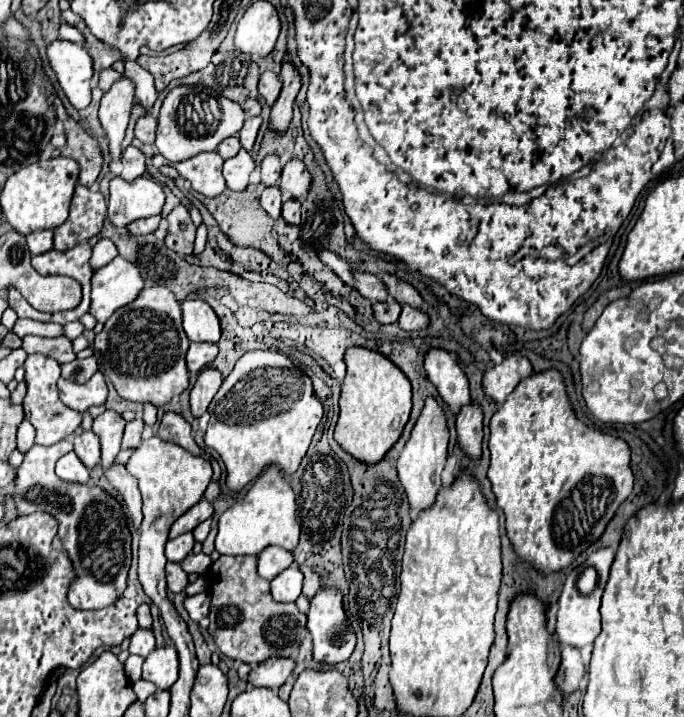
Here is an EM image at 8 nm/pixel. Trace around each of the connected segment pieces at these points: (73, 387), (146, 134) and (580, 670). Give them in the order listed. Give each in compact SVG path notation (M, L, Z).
M97 372L85 384L75 384L71 380L59 378L57 386L59 386L61 402L79 412L85 412L91 406L101 406L107 400L107 384L105 384L101 372Z
M147 114L137 120L135 138L139 138L143 144L153 144L155 142L155 128L157 128L157 120Z
M565 646L561 650L561 666L555 674L555 686L561 690L563 698L579 690L579 680L583 678L583 674L585 674L585 666L583 666L579 650Z

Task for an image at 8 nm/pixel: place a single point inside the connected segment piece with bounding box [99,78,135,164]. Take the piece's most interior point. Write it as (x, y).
(116, 105)

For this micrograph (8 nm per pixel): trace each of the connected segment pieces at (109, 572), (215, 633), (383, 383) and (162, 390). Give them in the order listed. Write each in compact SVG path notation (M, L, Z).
M61 440L51 446L33 446L17 468L13 500L19 514L37 510L49 512L59 522L59 540L73 562L75 578L69 586L69 604L73 608L105 608L123 596L127 572L131 566L131 534L121 504L97 486L65 482L55 474L55 462L73 450L73 442Z
M219 556L209 570L209 590L211 590L211 614L209 614L209 634L213 636L215 644L219 650L233 658L241 660L247 664L261 664L271 656L283 656L283 658L293 658L297 654L297 648L301 640L307 634L305 628L305 614L297 610L295 604L279 604L273 602L269 594L269 582L259 578L257 574L257 556Z
M349 348L345 354L345 364L347 364L347 376L345 376L345 382L341 388L341 398L339 398L341 412L339 412L339 420L335 426L335 440L355 460L359 460L363 464L377 464L401 438L403 428L409 420L411 384L409 384L407 376L391 360L387 360L383 354L367 350L367 348Z
M165 286L143 288L139 296L119 308L105 328L95 336L93 348L101 354L105 376L115 386L117 394L131 402L167 404L189 386L185 352L189 340L181 328L181 304Z

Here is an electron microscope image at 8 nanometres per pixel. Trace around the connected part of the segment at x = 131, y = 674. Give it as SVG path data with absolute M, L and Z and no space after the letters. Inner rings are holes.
M131 654L131 656L127 658L127 662L125 662L125 672L127 672L127 678L129 678L131 682L135 682L135 680L141 678L141 666L143 666L143 662L145 662L145 658L143 658L143 656L137 656L137 654Z

